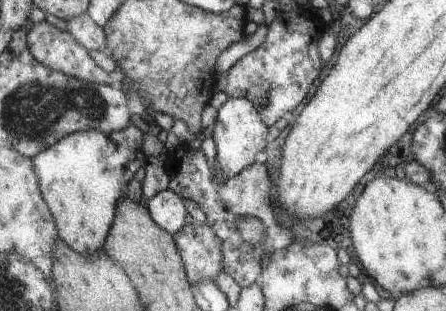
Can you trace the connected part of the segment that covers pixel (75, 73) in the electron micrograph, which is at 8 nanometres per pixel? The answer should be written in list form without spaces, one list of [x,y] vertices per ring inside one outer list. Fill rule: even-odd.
[[[46,21],[32,25],[32,28],[27,31],[27,42],[30,44],[31,53],[34,57],[44,63],[44,66],[51,67],[52,70],[60,71],[62,74],[71,75],[72,78],[92,84],[110,85],[116,80],[122,80],[120,67],[117,66],[112,74],[106,74],[98,64],[94,64],[94,60],[90,58],[86,48],[80,46],[72,34],[56,28]]]

